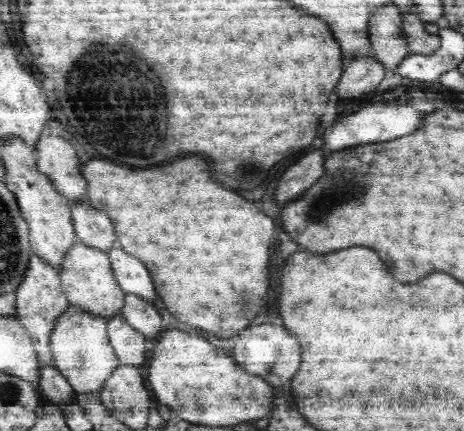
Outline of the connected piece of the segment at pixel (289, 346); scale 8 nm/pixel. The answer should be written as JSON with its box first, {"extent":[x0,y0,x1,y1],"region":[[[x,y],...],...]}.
{"extent":[234,322,300,386],"region":[[[262,322],[262,325],[242,329],[239,334],[240,343],[234,347],[234,357],[248,373],[263,377],[273,386],[284,385],[294,377],[300,365],[300,345],[292,333],[284,327]]]}

